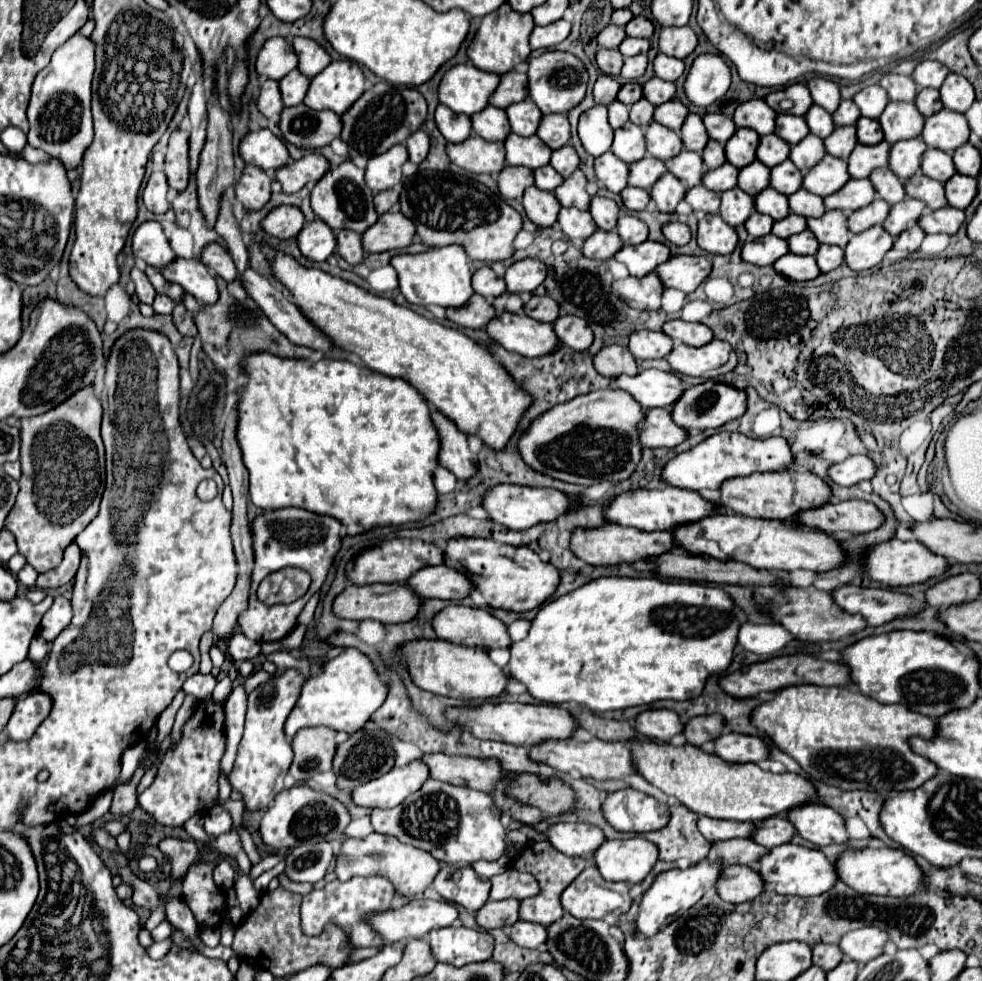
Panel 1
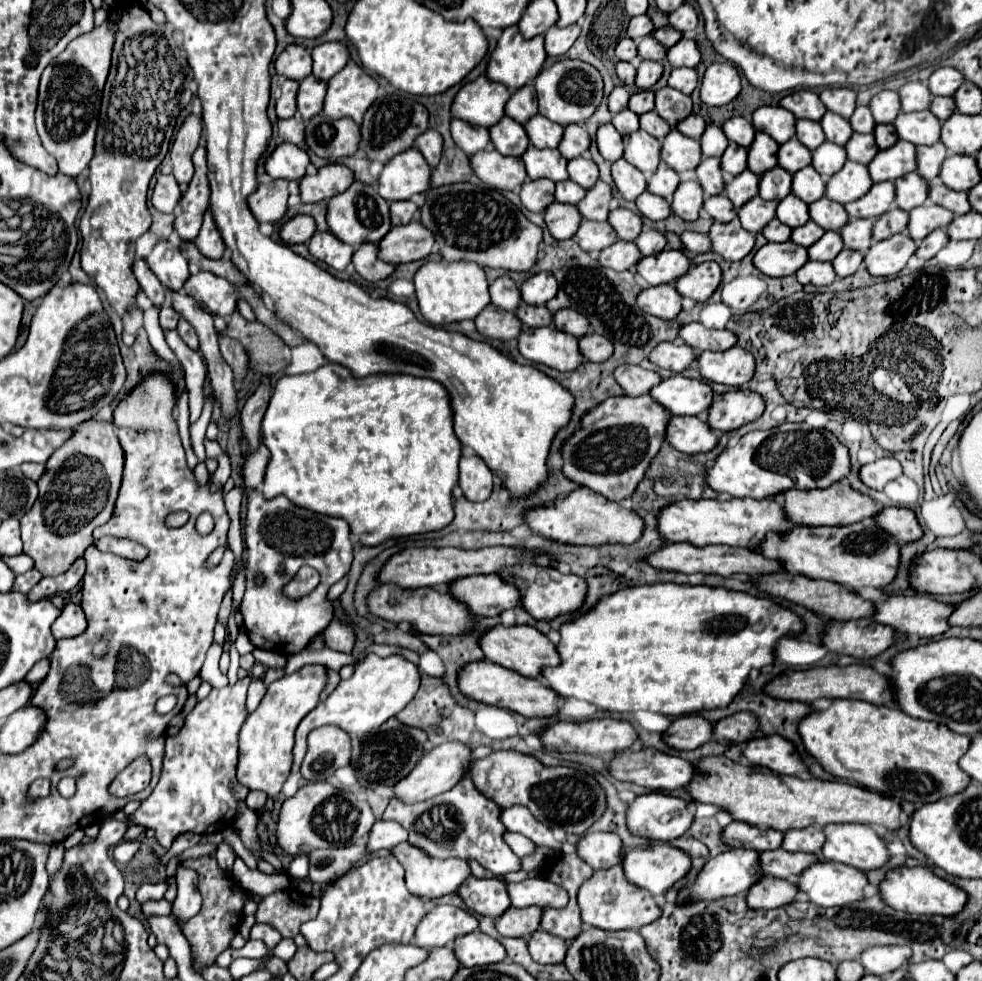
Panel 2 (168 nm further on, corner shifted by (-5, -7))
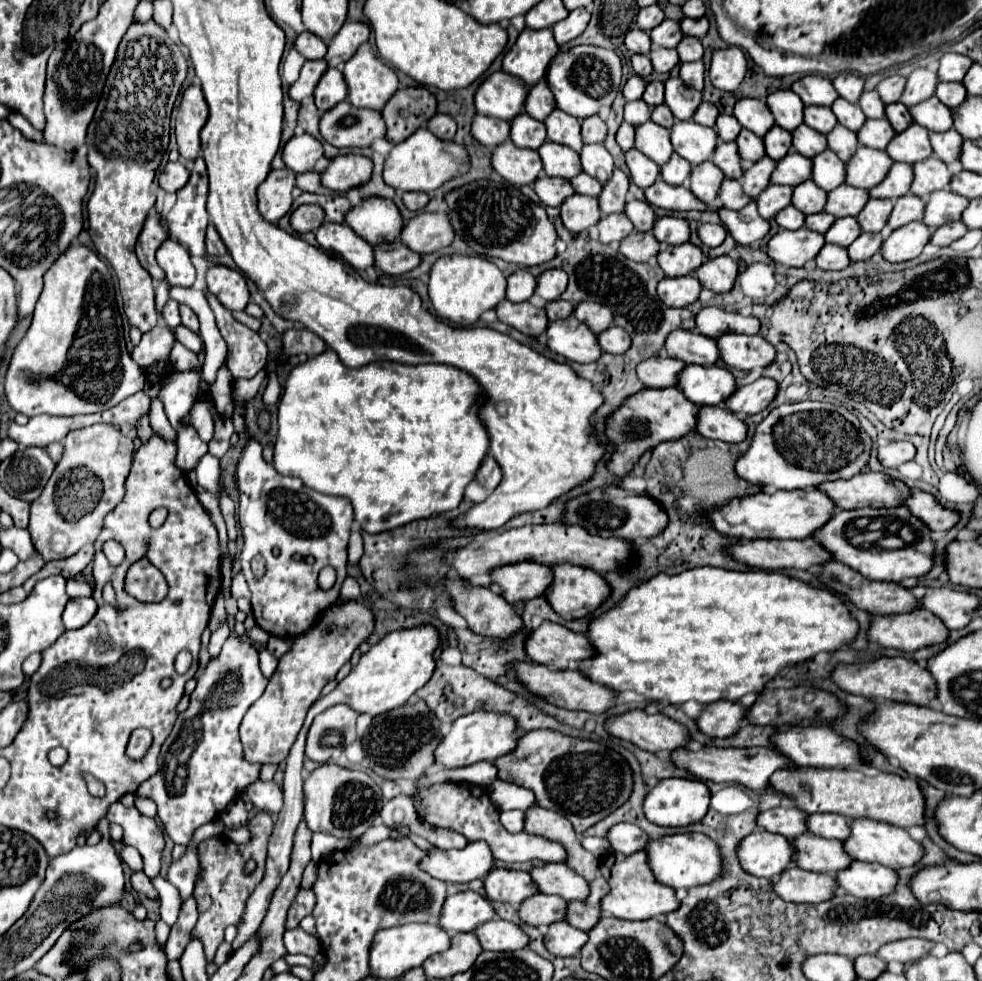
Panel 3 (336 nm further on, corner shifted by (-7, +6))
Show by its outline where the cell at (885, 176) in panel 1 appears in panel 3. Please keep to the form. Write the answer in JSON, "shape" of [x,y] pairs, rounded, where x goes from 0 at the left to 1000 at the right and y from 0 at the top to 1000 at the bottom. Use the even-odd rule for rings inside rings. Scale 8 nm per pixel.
{"shape":[[[954,160],[936,164],[930,168],[930,172],[932,172],[932,182],[928,189],[928,197],[934,201],[942,201],[942,203],[950,195],[964,193],[966,185],[970,180],[970,176],[964,172],[964,168]]]}

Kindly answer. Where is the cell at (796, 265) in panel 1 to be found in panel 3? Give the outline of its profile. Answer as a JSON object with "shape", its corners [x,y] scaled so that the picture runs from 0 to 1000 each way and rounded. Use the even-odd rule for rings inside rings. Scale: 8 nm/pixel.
{"shape":[[[840,250],[834,260],[832,260],[832,272],[834,274],[840,274],[840,276],[848,276],[848,274],[860,274],[867,264],[865,264],[865,258],[860,252],[854,252],[854,250]]]}

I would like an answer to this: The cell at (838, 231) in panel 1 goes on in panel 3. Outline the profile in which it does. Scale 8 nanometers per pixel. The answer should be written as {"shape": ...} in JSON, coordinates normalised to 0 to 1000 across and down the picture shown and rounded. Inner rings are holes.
{"shape":[[[885,203],[879,215],[873,219],[873,225],[879,235],[895,238],[901,231],[907,213],[909,213],[907,203]]]}

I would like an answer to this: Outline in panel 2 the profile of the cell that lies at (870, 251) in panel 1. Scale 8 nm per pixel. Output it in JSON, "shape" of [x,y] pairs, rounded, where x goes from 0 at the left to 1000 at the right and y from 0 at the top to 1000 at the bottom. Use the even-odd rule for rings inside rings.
{"shape":[[[911,239],[911,243],[887,249],[879,269],[887,281],[911,281],[918,273],[922,273],[932,255],[934,251],[924,239]]]}

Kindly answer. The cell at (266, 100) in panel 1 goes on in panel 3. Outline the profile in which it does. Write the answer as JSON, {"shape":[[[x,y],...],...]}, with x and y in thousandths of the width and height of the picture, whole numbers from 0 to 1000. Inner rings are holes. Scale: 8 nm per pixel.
{"shape":[[[329,60],[323,62],[311,62],[304,81],[294,89],[294,97],[300,103],[307,103],[311,99],[315,99],[319,95],[319,91],[323,89],[323,83],[327,81],[327,74],[331,74],[333,66]]]}

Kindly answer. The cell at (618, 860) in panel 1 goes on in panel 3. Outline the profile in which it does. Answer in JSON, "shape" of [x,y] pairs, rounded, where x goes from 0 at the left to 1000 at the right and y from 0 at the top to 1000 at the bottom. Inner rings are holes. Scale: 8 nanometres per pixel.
{"shape":[[[696,849],[696,851],[679,851],[671,857],[671,872],[663,857],[659,861],[659,876],[661,884],[667,890],[669,898],[681,902],[685,906],[704,906],[710,902],[722,902],[736,894],[736,874],[732,861],[720,853],[718,849]]]}

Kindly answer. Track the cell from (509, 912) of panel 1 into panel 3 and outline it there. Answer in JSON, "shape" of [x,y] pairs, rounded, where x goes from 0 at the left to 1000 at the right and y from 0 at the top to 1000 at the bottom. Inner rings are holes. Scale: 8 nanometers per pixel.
{"shape":[[[545,910],[543,914],[531,920],[529,933],[535,941],[551,945],[551,943],[561,943],[565,939],[575,939],[575,927],[577,920],[571,914]]]}

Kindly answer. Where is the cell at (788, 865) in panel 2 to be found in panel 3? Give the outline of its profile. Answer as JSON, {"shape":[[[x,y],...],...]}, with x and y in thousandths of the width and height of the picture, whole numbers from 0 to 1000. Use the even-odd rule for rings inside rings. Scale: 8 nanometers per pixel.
{"shape":[[[816,851],[808,857],[812,865],[810,882],[822,888],[838,888],[838,890],[854,890],[863,886],[869,876],[858,865],[858,857],[838,855],[832,851]]]}

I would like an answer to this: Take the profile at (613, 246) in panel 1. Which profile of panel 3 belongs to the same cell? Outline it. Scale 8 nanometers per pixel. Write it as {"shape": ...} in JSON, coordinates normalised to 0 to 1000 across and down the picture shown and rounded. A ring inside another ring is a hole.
{"shape":[[[645,235],[641,242],[632,246],[632,258],[643,266],[651,266],[651,268],[659,268],[663,262],[671,258],[671,254],[673,248],[663,238]]]}

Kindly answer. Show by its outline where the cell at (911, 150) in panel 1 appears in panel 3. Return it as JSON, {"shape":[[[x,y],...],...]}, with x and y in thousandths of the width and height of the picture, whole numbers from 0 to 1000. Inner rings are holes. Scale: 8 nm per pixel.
{"shape":[[[966,131],[962,136],[948,136],[948,148],[950,148],[950,156],[958,164],[962,164],[970,176],[977,176],[981,172],[977,164],[981,140],[973,131]]]}

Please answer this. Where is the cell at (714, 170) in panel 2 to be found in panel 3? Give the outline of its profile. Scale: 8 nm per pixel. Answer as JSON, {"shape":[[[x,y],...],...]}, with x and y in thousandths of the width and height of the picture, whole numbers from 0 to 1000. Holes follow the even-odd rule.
{"shape":[[[732,146],[724,164],[738,176],[742,182],[755,182],[757,172],[755,172],[755,160],[751,156],[751,146]]]}

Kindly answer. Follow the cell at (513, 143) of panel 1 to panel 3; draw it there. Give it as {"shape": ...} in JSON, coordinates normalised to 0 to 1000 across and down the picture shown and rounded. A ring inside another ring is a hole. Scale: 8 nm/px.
{"shape":[[[555,144],[549,150],[549,158],[553,162],[553,172],[559,180],[573,180],[584,182],[588,176],[592,176],[592,162],[590,156],[579,152],[577,148],[569,148],[563,144]]]}

